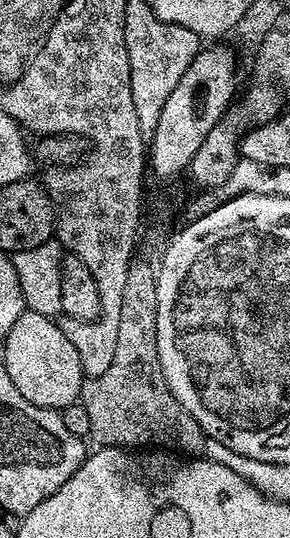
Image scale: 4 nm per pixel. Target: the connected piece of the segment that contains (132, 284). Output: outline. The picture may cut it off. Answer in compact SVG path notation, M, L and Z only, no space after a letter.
M133 262L130 274L126 274L126 291L122 294L122 314L118 317L118 343L114 358L106 374L85 379L80 388L79 403L86 406L90 417L90 437L97 445L105 448L126 448L129 450L167 450L184 458L196 458L204 451L206 439L202 426L174 398L158 358L158 290L157 269L148 264Z

